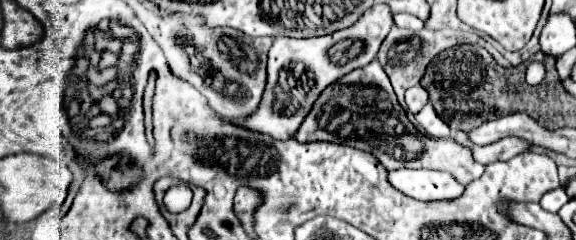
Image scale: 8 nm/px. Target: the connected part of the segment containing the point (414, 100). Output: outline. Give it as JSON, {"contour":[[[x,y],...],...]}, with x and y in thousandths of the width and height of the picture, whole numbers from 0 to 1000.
{"contour":[[[717,358],[717,367],[703,375],[703,425],[707,425],[710,458],[720,475],[741,433],[741,383],[731,358]]]}

